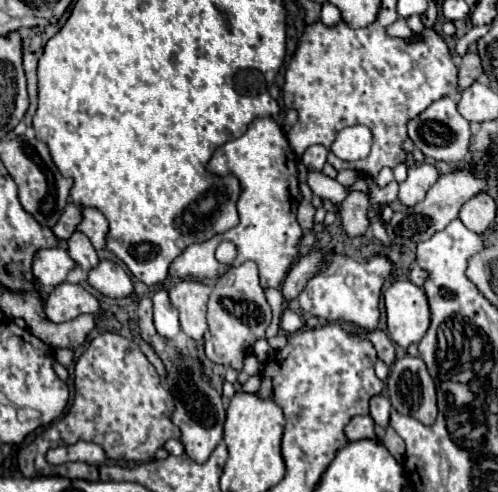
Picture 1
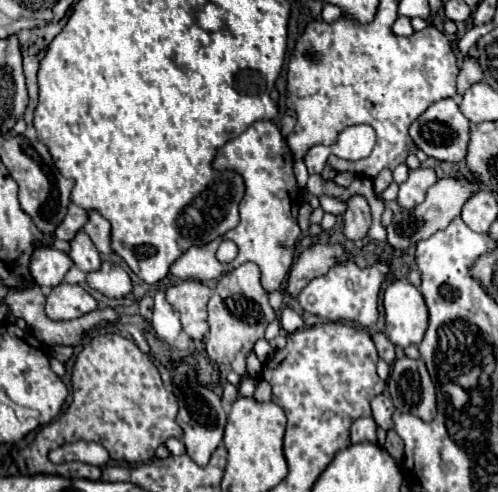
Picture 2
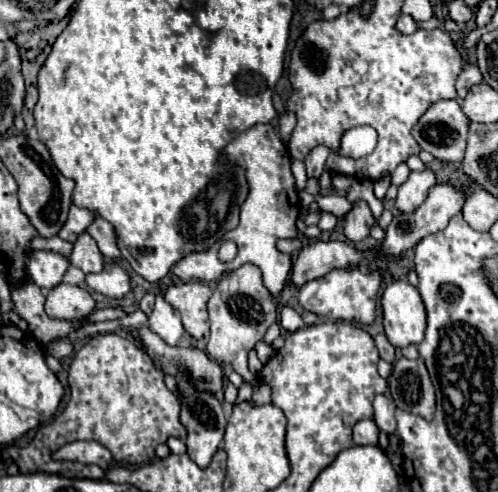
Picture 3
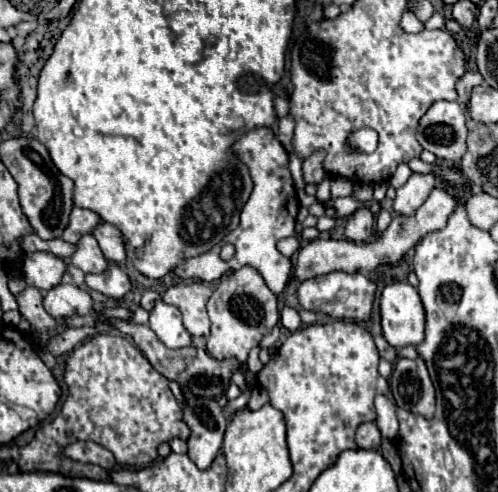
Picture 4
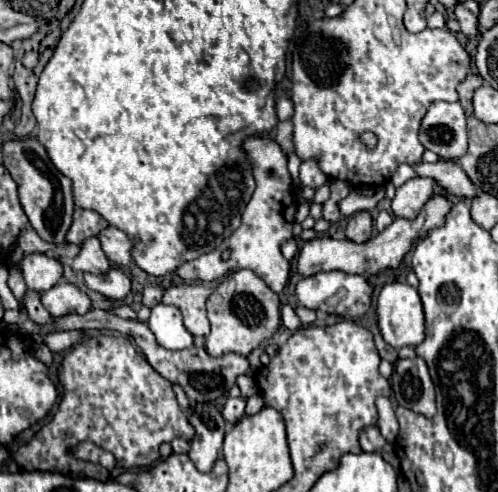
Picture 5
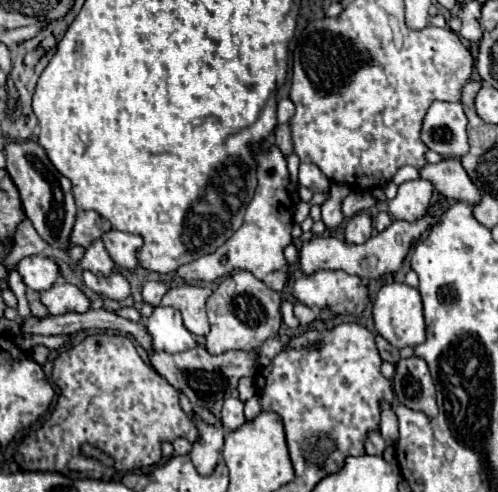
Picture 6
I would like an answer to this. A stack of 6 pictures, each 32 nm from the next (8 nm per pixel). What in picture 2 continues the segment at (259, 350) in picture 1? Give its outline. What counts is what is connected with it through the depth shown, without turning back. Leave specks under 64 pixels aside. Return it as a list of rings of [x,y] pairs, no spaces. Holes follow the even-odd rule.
[[[264,338],[256,342],[253,351],[263,364],[265,364],[275,354],[275,350]]]

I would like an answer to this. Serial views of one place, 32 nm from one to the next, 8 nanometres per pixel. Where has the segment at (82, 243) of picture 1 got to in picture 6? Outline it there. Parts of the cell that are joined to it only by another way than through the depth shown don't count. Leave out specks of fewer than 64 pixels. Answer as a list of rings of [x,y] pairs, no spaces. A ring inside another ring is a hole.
[[[94,240],[94,242],[90,242],[90,246],[86,248],[82,260],[78,260],[74,268],[76,270],[78,268],[80,270],[90,270],[96,276],[108,276],[114,270],[114,262],[110,260],[108,252],[104,250],[102,240]]]

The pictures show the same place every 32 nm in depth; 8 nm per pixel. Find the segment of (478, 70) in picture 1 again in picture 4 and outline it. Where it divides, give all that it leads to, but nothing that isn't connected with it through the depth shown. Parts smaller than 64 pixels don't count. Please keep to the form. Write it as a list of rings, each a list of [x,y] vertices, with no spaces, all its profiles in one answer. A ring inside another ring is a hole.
[[[466,70],[466,74],[456,82],[456,92],[458,92],[458,102],[464,106],[468,102],[468,92],[482,82],[482,76],[478,70]]]

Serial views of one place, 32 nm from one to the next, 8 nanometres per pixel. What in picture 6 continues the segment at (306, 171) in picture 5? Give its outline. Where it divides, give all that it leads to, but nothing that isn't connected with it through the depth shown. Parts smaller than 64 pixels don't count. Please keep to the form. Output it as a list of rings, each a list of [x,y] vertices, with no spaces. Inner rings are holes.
[[[312,162],[300,164],[300,186],[310,188],[312,192],[326,192],[330,188],[330,180],[320,172],[320,168]]]

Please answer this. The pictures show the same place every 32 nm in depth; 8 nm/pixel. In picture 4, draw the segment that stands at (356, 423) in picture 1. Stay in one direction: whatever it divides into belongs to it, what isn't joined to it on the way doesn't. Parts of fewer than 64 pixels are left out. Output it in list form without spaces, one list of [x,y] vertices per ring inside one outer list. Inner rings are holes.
[[[364,422],[356,428],[356,444],[360,448],[380,448],[380,430],[374,422]]]

